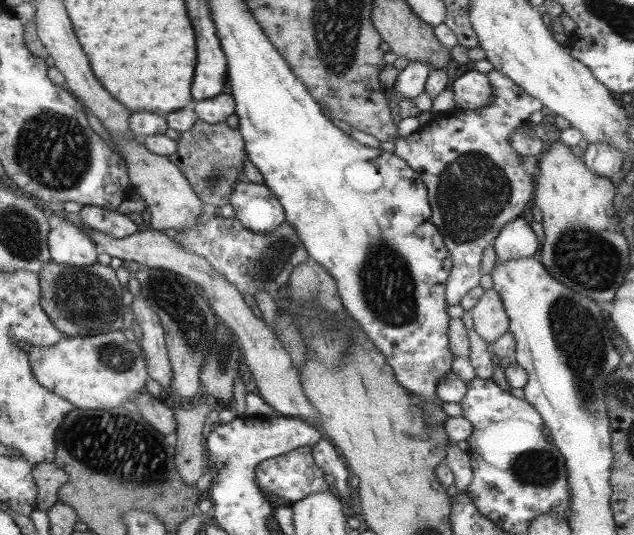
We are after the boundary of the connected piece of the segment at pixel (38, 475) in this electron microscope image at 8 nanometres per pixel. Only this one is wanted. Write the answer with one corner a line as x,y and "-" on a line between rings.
37,463
31,469
33,482
37,487
36,509
46,511
57,502
57,491
67,482
67,474
51,463

